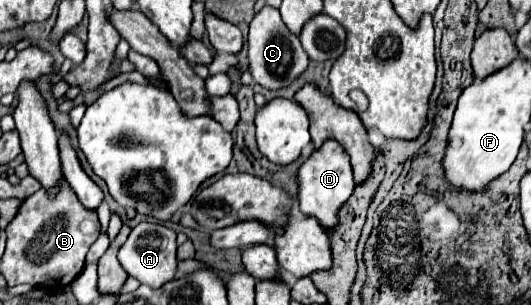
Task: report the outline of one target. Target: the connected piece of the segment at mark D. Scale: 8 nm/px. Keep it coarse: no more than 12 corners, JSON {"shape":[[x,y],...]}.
{"shape":[[325,142],[299,168],[299,208],[325,232],[355,190],[349,156]]}

